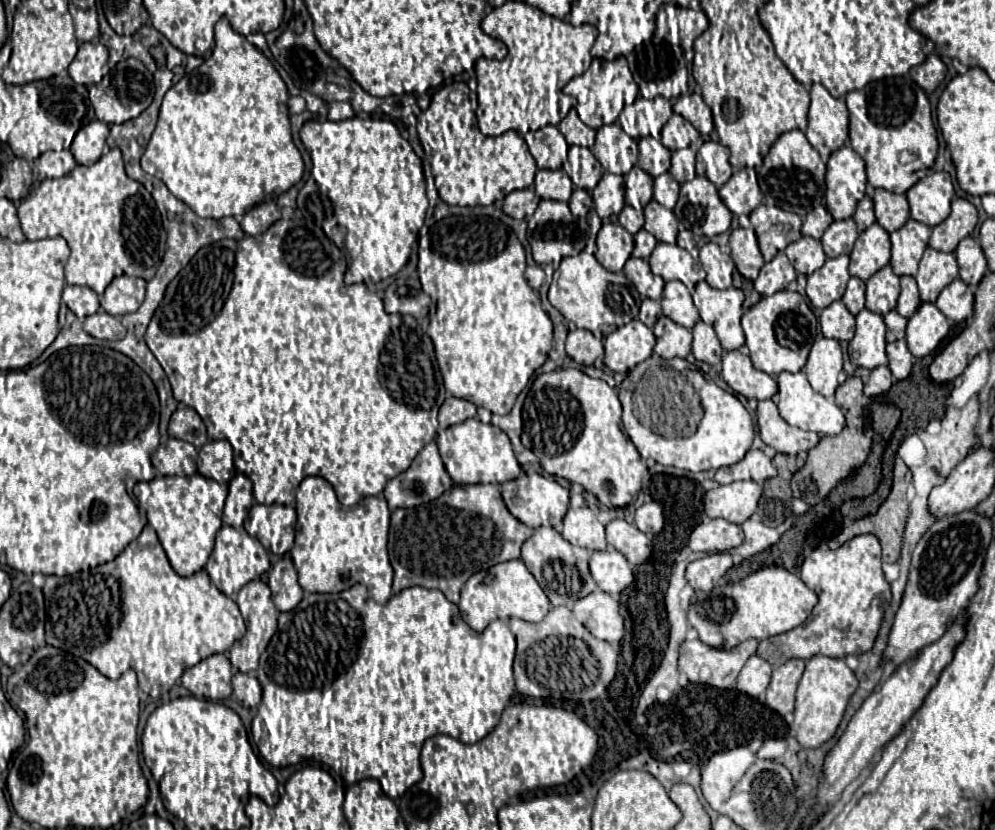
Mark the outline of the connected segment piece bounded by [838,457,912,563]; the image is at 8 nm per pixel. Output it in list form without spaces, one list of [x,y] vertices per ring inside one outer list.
[[[896,457],[896,463],[894,463],[894,485],[892,485],[892,491],[888,495],[888,499],[880,505],[880,509],[874,513],[874,515],[868,515],[864,519],[858,519],[854,521],[852,525],[848,525],[840,535],[838,535],[838,541],[840,543],[846,543],[850,541],[852,537],[856,535],[864,535],[864,533],[874,533],[874,527],[876,527],[876,537],[880,539],[882,543],[882,561],[884,563],[896,563],[898,557],[900,557],[900,549],[902,549],[902,537],[904,537],[904,529],[906,529],[906,517],[908,517],[908,511],[910,511],[910,505],[908,505],[908,499],[906,499],[906,489],[912,481],[912,473],[910,469],[906,467],[906,463]]]

